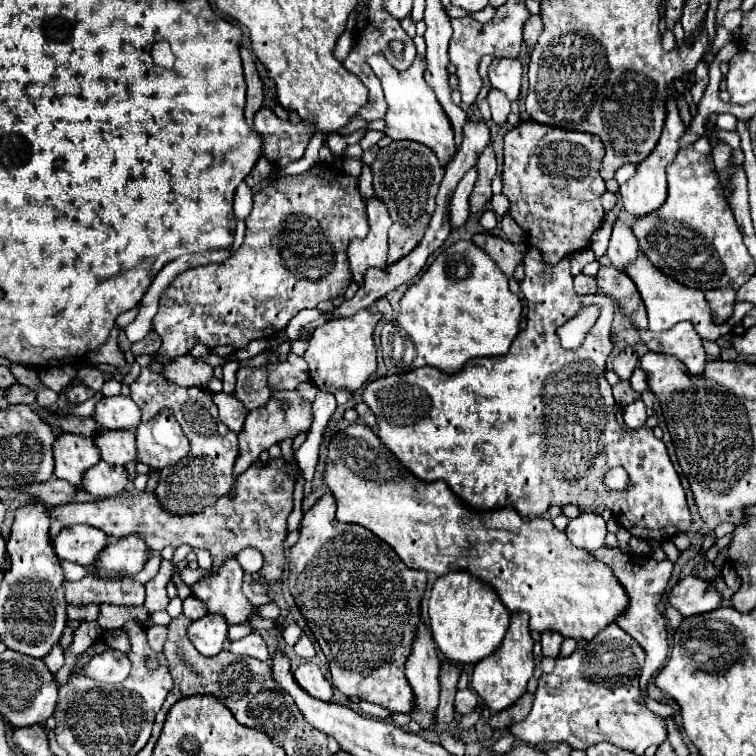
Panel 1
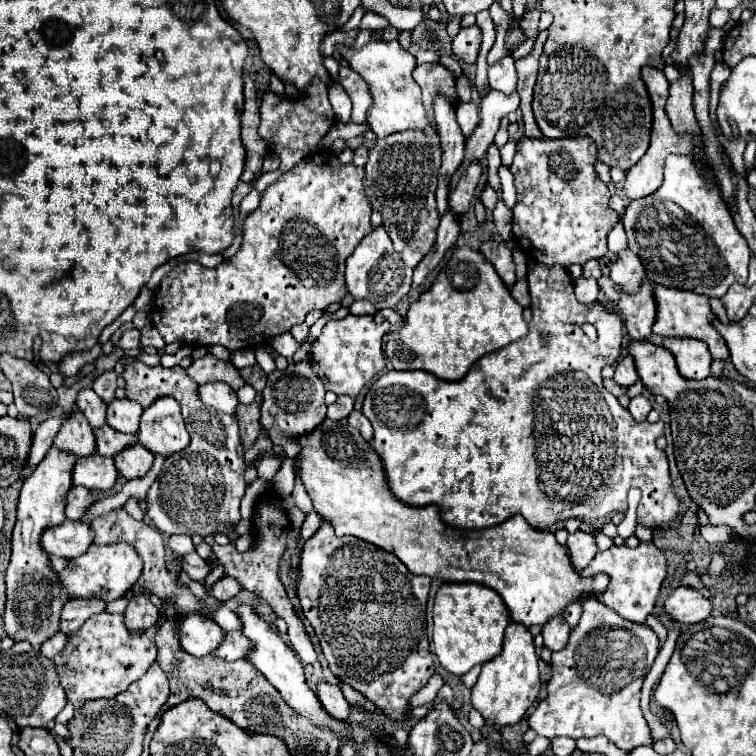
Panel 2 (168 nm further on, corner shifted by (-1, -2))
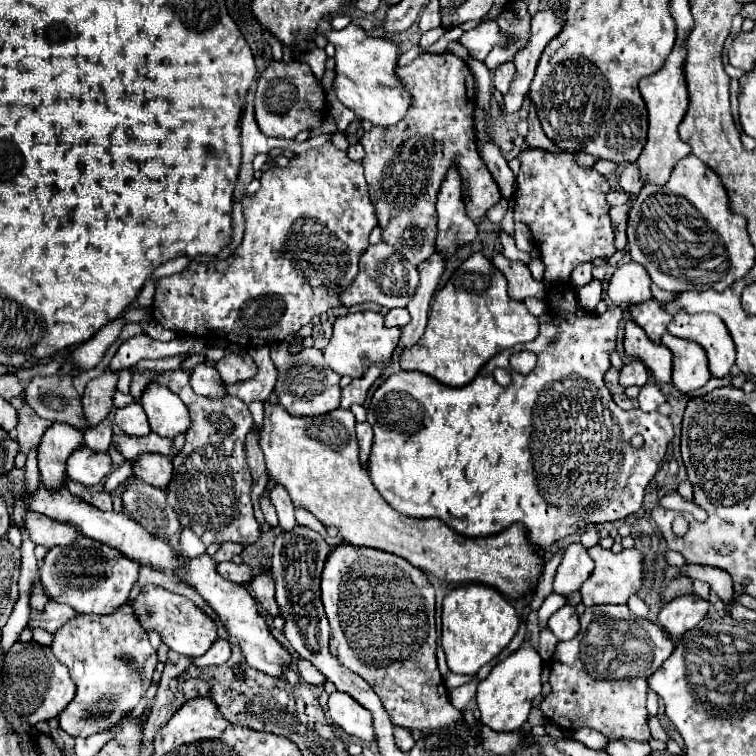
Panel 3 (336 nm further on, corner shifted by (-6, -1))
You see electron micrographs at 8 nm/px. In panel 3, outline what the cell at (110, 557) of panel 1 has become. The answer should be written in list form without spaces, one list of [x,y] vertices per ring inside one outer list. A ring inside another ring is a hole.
[[[80,536],[68,548],[50,548],[42,568],[40,580],[46,588],[46,594],[54,602],[70,604],[78,614],[112,614],[126,604],[132,586],[140,574],[140,564],[112,546],[100,544]]]

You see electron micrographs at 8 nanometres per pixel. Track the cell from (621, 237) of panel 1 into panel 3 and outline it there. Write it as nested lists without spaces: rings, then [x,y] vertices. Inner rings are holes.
[[[628,262],[618,266],[610,284],[608,284],[608,298],[616,304],[640,304],[652,298],[650,294],[650,276],[638,262]]]

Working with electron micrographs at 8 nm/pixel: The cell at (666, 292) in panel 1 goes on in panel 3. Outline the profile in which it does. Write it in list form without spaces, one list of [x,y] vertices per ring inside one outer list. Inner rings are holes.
[[[678,310],[672,318],[672,322],[668,324],[668,332],[672,336],[698,342],[708,354],[708,364],[710,364],[712,376],[720,378],[720,376],[730,374],[730,368],[736,362],[736,348],[734,348],[734,342],[732,342],[728,328],[722,324],[722,320],[718,316],[714,316],[714,314],[694,314],[694,316],[690,316],[686,310]]]

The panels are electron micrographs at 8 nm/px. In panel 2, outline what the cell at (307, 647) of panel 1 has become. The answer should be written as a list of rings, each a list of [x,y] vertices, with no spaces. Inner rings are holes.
[[[253,515],[255,521],[255,535],[259,537],[259,545],[257,549],[249,549],[247,553],[239,553],[233,545],[213,545],[213,553],[219,557],[219,565],[225,567],[225,575],[233,577],[235,581],[239,581],[239,585],[251,593],[255,593],[263,603],[267,603],[281,619],[287,621],[289,625],[289,641],[293,651],[297,653],[297,657],[303,663],[315,663],[317,661],[317,653],[315,647],[311,645],[311,641],[305,637],[305,629],[301,625],[301,621],[297,619],[297,615],[293,613],[293,605],[285,593],[283,583],[279,581],[279,563],[281,557],[285,553],[285,541],[287,541],[287,531],[289,531],[289,521],[287,517],[259,517]]]

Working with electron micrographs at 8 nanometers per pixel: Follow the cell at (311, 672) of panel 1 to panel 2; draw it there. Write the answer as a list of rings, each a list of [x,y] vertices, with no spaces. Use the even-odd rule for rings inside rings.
[[[321,683],[319,685],[319,701],[321,705],[325,707],[325,711],[337,719],[337,721],[347,721],[349,717],[349,703],[347,699],[343,697],[341,689],[337,685],[331,685],[331,683]]]

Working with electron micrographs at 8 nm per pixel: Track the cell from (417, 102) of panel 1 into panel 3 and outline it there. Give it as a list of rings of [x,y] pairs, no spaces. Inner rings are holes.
[[[324,20],[318,32],[326,36],[336,48],[336,96],[348,106],[360,120],[368,120],[374,126],[398,124],[410,110],[410,92],[396,74],[398,68],[398,46],[388,38],[370,38],[360,26],[348,24],[344,30],[332,30],[330,22]]]

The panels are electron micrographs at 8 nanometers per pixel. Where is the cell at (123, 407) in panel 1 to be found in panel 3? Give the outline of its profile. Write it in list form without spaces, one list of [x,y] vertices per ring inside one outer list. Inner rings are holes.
[[[132,402],[124,408],[116,408],[114,422],[120,426],[122,432],[126,432],[130,436],[146,436],[150,432],[146,412],[138,402]]]

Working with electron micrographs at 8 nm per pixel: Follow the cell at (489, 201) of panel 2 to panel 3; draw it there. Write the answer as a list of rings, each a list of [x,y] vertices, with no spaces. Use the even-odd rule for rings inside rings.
[[[450,52],[422,54],[408,66],[398,68],[398,76],[402,76],[402,82],[406,84],[406,88],[410,88],[414,104],[406,120],[400,120],[390,128],[372,128],[362,136],[360,142],[364,144],[364,150],[366,150],[362,166],[364,166],[368,190],[370,190],[370,200],[376,208],[378,224],[382,226],[382,240],[398,248],[398,252],[406,260],[410,260],[410,264],[418,266],[420,262],[428,260],[436,252],[436,194],[446,176],[446,170],[452,164],[459,169],[462,184],[468,186],[470,196],[468,202],[465,202],[465,210],[470,219],[482,218],[492,206],[496,206],[502,200],[502,194],[498,184],[490,176],[486,164],[482,162],[476,146],[474,76],[466,66],[466,62],[462,62],[458,56]]]

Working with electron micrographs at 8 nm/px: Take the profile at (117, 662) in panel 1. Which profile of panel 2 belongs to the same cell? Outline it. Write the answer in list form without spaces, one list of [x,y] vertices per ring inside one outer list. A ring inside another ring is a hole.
[[[103,611],[89,617],[77,633],[67,637],[65,649],[53,657],[53,663],[67,699],[73,703],[75,711],[79,711],[91,699],[113,699],[129,689],[133,681],[147,673],[155,657],[157,647],[147,639],[147,635],[129,635],[123,613]]]

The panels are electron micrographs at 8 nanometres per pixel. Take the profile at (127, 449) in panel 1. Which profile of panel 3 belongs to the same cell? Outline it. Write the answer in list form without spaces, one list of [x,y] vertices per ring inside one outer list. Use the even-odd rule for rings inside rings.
[[[144,452],[142,456],[138,456],[134,460],[132,472],[136,478],[140,478],[142,482],[146,482],[150,486],[166,488],[166,484],[170,482],[170,476],[172,476],[172,460],[162,454]]]

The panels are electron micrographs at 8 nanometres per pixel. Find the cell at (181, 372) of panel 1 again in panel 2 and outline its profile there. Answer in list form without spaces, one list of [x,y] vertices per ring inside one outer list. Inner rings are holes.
[[[205,355],[201,359],[195,359],[187,373],[195,379],[197,385],[209,383],[209,381],[225,381],[235,391],[245,385],[245,379],[239,375],[239,369],[231,361],[217,359],[213,355]]]

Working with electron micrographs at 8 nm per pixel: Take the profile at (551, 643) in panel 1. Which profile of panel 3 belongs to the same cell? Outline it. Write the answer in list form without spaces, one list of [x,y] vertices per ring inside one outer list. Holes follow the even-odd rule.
[[[566,604],[558,612],[554,612],[548,620],[548,628],[558,640],[572,640],[580,630],[580,622],[574,606]]]

